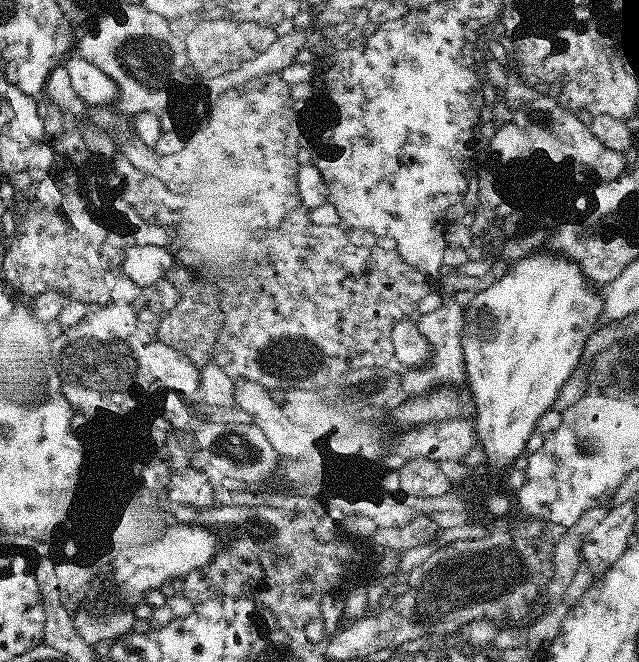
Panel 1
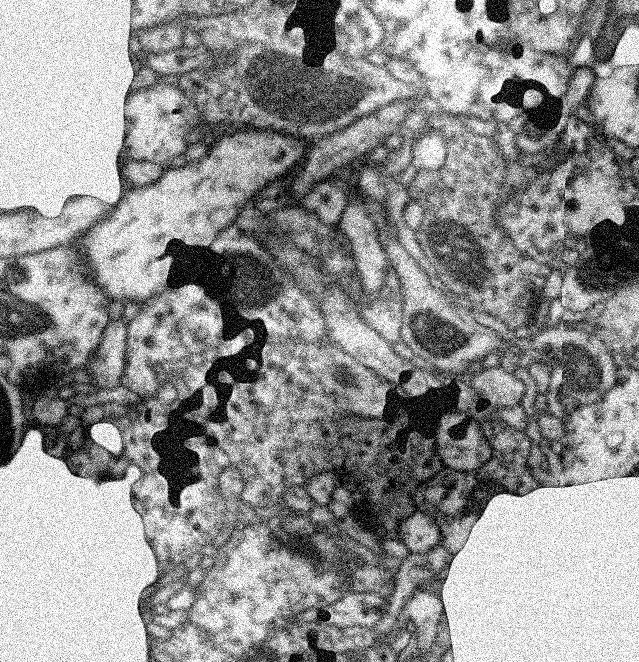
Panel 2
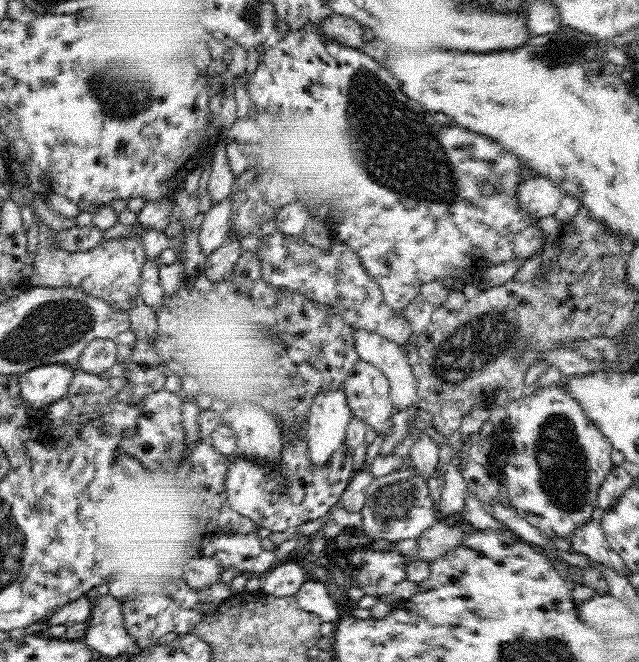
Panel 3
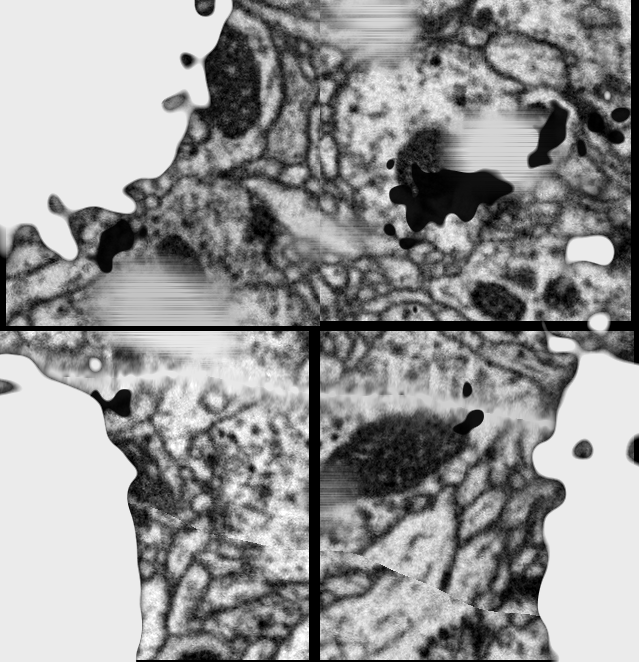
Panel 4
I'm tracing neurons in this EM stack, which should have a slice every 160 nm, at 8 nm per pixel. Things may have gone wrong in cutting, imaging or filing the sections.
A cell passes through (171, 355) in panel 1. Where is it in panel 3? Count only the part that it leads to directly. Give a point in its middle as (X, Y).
(329, 416)

